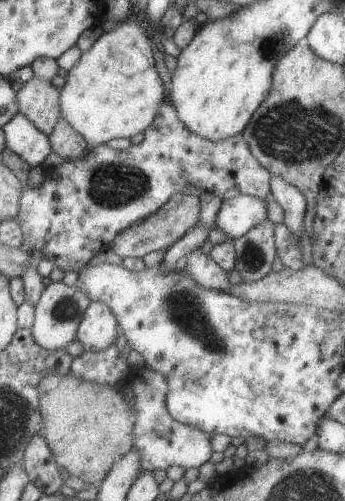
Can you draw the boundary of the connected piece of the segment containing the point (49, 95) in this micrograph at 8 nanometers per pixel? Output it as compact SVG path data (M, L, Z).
M36 76L16 94L19 113L25 115L39 131L49 136L61 116L60 90L49 80Z

